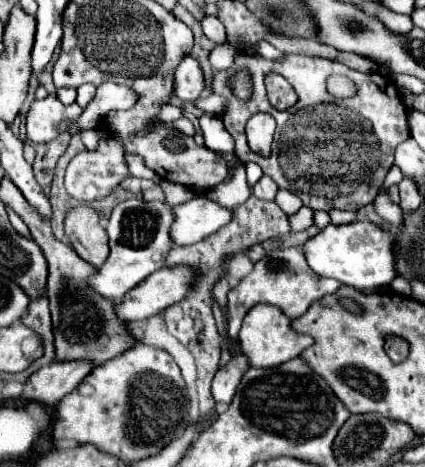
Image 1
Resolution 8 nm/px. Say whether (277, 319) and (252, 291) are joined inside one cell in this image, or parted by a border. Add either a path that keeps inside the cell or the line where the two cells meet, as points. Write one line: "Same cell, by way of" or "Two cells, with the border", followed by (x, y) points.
Two cells, with the border (237, 340), (244, 317), (246, 317), (252, 307), (260, 303), (277, 305), (293, 320)

